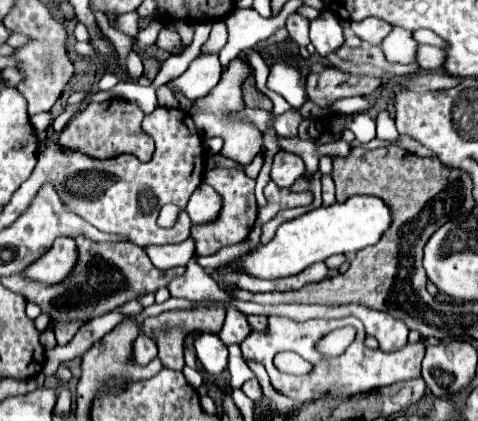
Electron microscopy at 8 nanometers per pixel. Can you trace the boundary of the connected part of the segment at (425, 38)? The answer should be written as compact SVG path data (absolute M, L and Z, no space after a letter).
M416 30L416 40L420 44L430 44L430 46L438 46L438 48L448 48L448 42L442 40L440 36L436 36L430 30Z

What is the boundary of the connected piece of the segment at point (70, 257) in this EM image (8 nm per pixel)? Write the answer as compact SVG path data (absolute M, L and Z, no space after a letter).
M60 236L54 240L52 248L36 262L32 262L22 274L28 280L54 286L58 282L64 282L72 274L76 264L78 264L76 240L72 240L72 236Z

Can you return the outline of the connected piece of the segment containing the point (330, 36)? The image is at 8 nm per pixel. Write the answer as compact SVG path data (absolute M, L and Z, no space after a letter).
M326 10L310 22L310 42L314 44L316 52L320 56L326 56L334 50L338 50L344 44L342 26L334 14L328 14Z

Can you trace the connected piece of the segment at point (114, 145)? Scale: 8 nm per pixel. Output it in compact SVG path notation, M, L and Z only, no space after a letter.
M106 100L100 104L88 104L78 112L60 134L60 146L68 152L82 152L90 158L102 158L100 154L134 154L140 162L148 162L154 154L154 140L142 130L144 112L132 100Z

